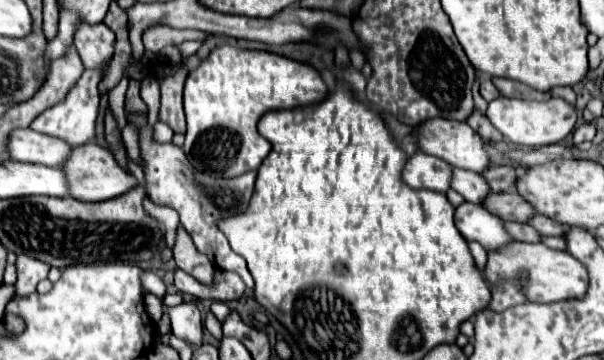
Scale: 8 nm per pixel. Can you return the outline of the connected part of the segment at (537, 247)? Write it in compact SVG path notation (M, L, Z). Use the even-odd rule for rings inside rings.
M508 242L500 250L488 250L488 262L484 268L486 282L496 286L498 282L512 282L512 278L526 272L522 292L528 302L560 302L568 298L582 296L588 288L588 274L576 258L564 250L552 250L544 244L526 244L526 242Z

